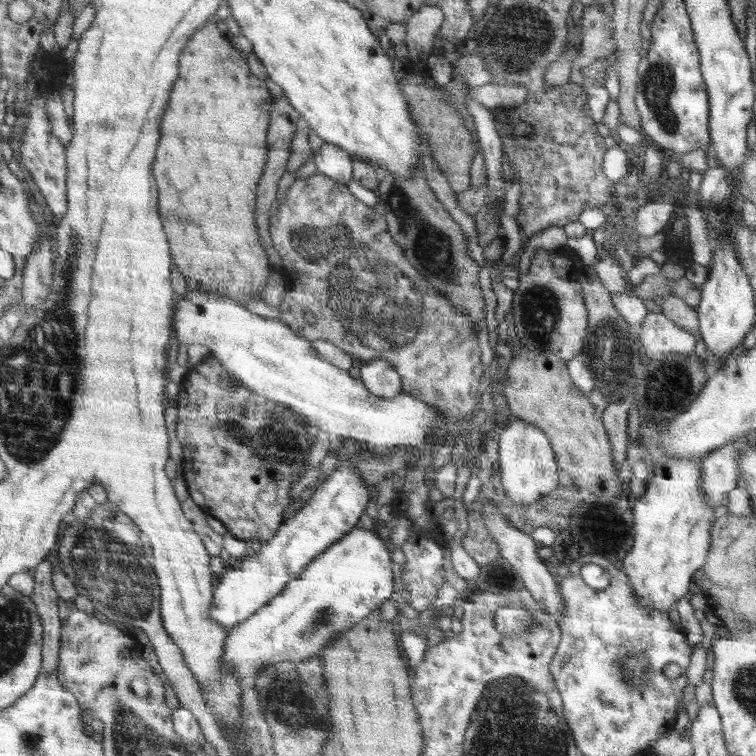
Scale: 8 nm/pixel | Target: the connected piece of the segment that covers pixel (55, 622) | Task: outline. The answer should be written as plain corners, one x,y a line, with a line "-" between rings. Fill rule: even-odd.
48,559
37,566
35,585
30,595
44,627
44,660
41,662
41,670
45,673
56,672
59,663
61,621
58,617
59,596
51,581
52,566

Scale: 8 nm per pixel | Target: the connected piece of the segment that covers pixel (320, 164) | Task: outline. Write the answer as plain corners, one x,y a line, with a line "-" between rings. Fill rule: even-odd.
324,143
315,149
312,160
317,172
347,185
353,180
353,159
341,146

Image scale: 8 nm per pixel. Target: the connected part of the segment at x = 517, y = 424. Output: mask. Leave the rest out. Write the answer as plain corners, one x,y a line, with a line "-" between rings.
513,419
496,434
499,452
499,474
505,494
512,502
532,504
553,492
560,485
560,467
554,460
549,437
537,426

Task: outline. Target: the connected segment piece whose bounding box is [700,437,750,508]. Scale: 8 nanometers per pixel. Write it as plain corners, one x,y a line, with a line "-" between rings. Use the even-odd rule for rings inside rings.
746,437
735,442
720,446
701,460
701,490
709,506
722,506
728,492
736,488
738,467
737,460
742,449
750,447

